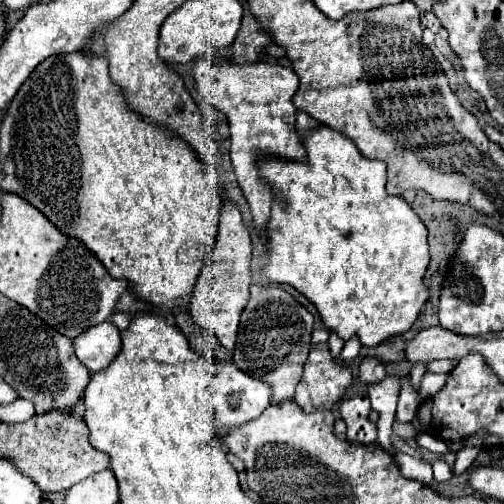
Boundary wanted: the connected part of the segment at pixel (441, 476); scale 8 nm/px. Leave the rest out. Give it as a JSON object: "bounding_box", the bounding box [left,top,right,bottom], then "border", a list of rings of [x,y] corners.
{"bounding_box":[431,459,453,481],"border":[[[435,459],[431,465],[433,465],[433,473],[435,473],[435,479],[437,481],[445,481],[445,479],[451,479],[453,477],[451,467],[443,459]]]}

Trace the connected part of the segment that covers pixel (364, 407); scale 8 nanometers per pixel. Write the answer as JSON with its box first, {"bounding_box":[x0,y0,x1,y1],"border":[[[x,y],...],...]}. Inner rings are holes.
{"bounding_box":[339,395,377,443],"border":[[[363,395],[347,397],[339,403],[341,419],[347,423],[347,439],[353,443],[373,443],[377,439],[377,427],[369,421],[369,399]]]}

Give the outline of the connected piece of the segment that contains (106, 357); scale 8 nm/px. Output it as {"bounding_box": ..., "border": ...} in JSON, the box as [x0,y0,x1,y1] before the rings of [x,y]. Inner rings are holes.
{"bounding_box":[73,321,121,373],"border":[[[105,321],[81,333],[73,341],[73,347],[79,361],[93,373],[97,373],[105,369],[119,355],[121,331],[111,321]]]}

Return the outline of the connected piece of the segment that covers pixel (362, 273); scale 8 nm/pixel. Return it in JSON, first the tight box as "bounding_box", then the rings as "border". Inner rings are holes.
{"bounding_box":[261,125,429,347],"border":[[[321,125],[311,131],[303,145],[307,149],[307,163],[261,159],[261,177],[273,187],[275,195],[285,197],[287,207],[273,203],[269,221],[269,263],[263,273],[273,283],[287,283],[303,293],[323,317],[327,329],[337,333],[343,341],[357,335],[361,345],[375,347],[389,337],[411,329],[419,309],[427,301],[429,289],[423,283],[429,257],[427,227],[403,197],[389,197],[385,193],[385,163],[365,159],[339,131]]]}

